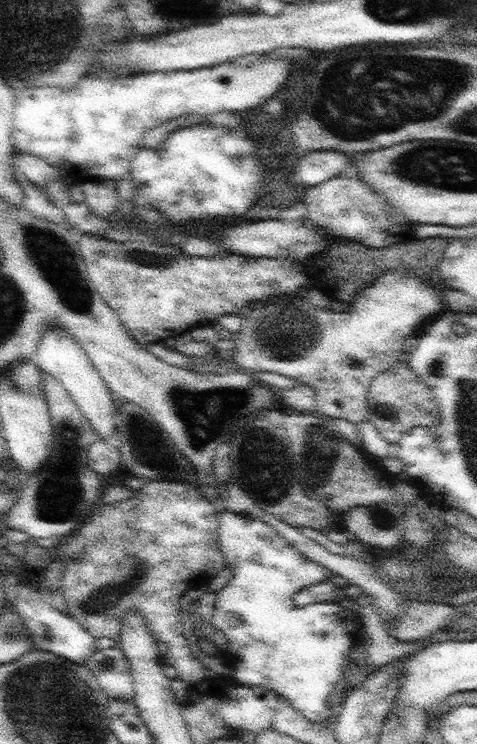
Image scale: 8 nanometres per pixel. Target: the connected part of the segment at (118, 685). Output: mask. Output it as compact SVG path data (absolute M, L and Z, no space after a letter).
M120 646L97 650L85 664L109 699L134 698L134 678L128 657Z

